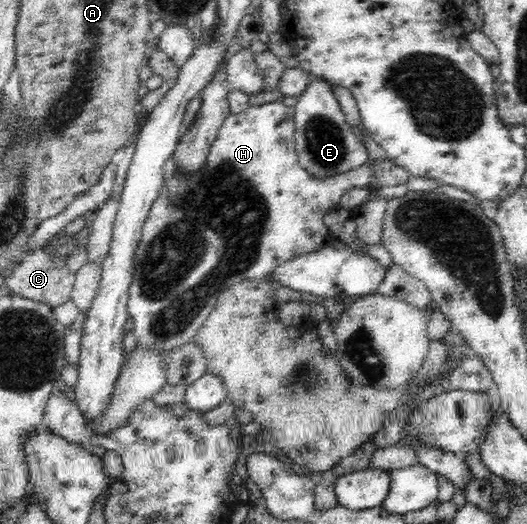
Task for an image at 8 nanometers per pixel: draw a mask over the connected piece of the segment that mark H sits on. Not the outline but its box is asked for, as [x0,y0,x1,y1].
[128,102,376,353]

